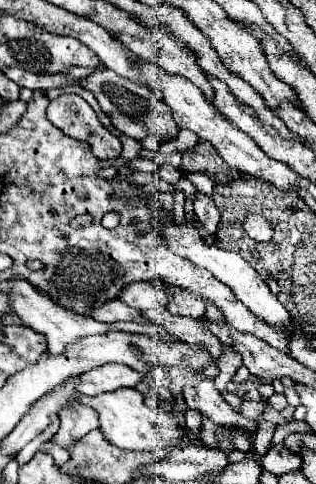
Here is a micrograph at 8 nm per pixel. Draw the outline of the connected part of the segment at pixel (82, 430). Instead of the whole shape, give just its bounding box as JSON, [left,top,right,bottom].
[54,403,98,447]

